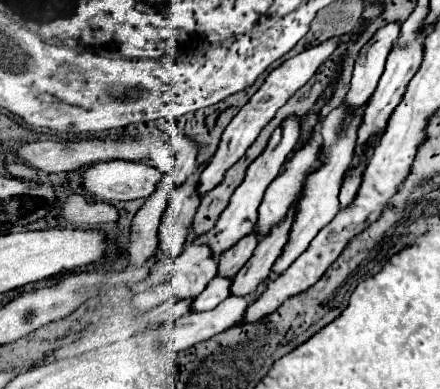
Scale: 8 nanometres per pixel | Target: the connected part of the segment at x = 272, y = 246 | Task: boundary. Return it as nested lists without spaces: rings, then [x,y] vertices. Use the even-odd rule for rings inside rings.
[[[290,216],[286,222],[274,226],[274,230],[258,242],[252,258],[240,268],[240,272],[232,278],[230,294],[232,296],[248,296],[254,294],[262,282],[266,282],[270,274],[270,266],[274,258],[278,258],[278,250],[282,250],[282,242],[286,242],[286,230],[290,230]]]

